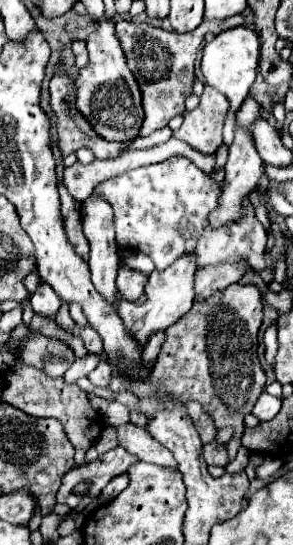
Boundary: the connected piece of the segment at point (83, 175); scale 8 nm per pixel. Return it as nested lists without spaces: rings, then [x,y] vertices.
[[[169,139],[167,143],[161,143],[161,145],[157,145],[157,147],[151,147],[151,149],[139,149],[139,151],[125,151],[125,153],[121,153],[121,157],[115,157],[115,159],[105,159],[95,161],[95,163],[91,163],[91,165],[83,165],[83,163],[75,163],[75,165],[71,165],[71,167],[67,167],[65,169],[65,173],[63,173],[63,179],[65,179],[65,185],[67,185],[67,189],[69,189],[69,193],[73,195],[73,199],[77,199],[77,201],[85,201],[91,193],[93,193],[93,189],[95,189],[95,185],[99,183],[99,181],[105,181],[105,179],[111,179],[113,177],[117,177],[125,171],[129,171],[129,169],[135,169],[135,167],[141,167],[141,165],[149,165],[149,163],[159,163],[159,161],[165,161],[167,157],[173,157],[173,155],[183,155],[183,157],[189,157],[201,171],[211,171],[213,169],[213,163],[215,163],[215,155],[201,155],[199,151],[193,151],[193,149],[189,149],[189,145],[187,143],[183,143],[183,141],[177,141],[177,139]]]

